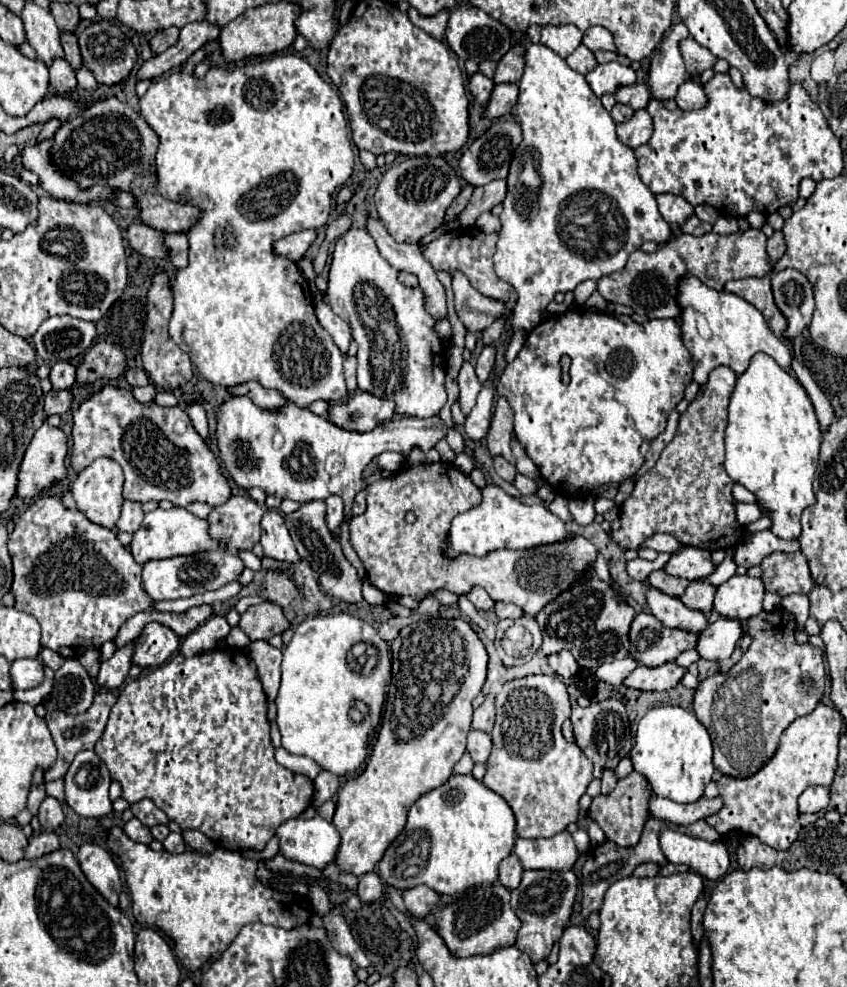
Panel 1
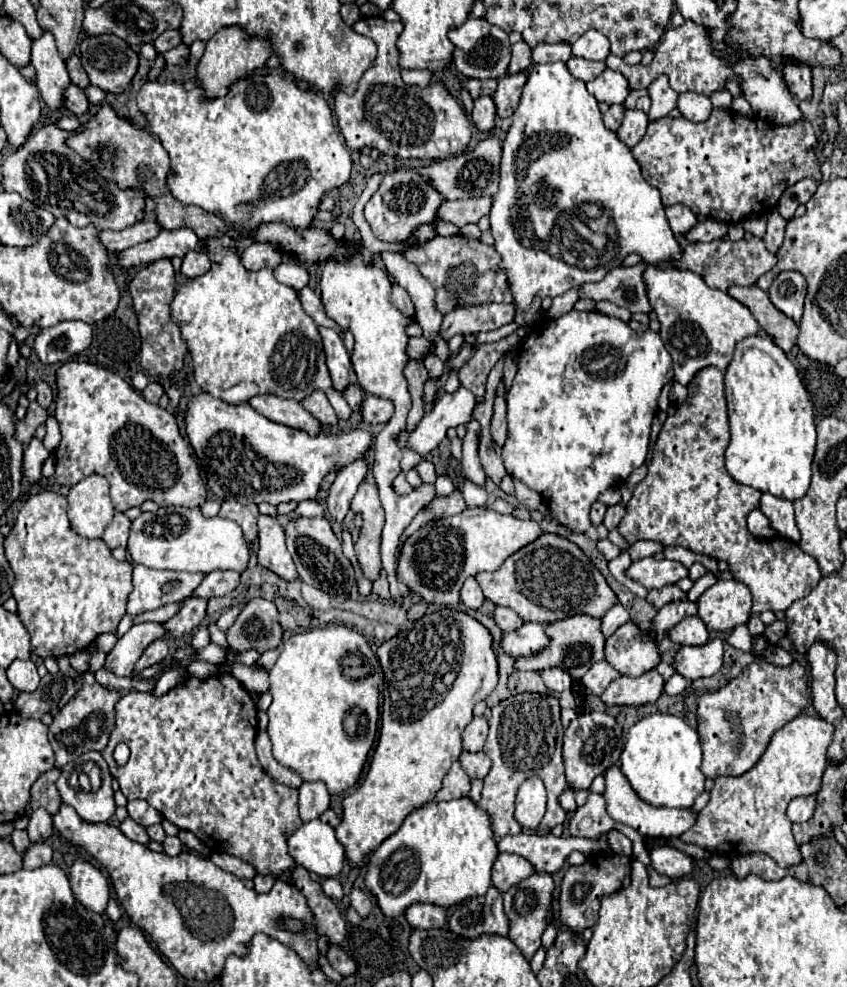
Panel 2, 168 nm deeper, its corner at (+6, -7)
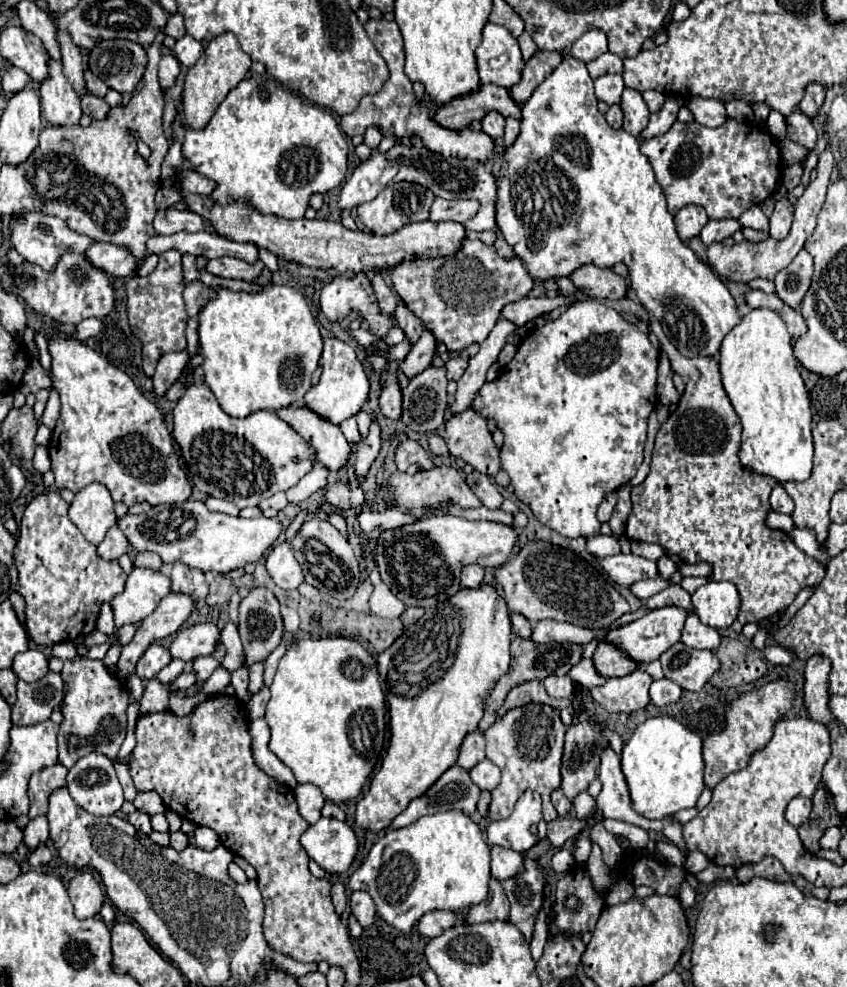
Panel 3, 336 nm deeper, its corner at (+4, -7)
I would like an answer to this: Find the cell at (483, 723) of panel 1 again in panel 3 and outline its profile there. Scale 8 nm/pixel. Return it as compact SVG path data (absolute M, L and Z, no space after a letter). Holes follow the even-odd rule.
M473 730L465 736L461 744L461 754L459 754L457 764L465 770L471 770L483 758L485 758L485 736L481 730Z

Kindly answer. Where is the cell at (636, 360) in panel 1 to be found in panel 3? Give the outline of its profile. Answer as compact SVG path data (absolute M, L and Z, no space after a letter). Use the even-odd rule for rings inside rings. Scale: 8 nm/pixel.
M579 300L575 302L569 310L565 310L559 318L549 320L545 326L533 330L521 344L517 354L513 356L513 360L507 364L505 372L495 380L495 382L485 382L479 396L475 398L475 404L471 406L473 410L477 410L481 416L485 418L493 418L497 422L497 428L505 434L505 442L501 446L501 466L503 470L509 474L511 484L515 488L515 496L525 502L535 518L557 530L559 534L567 536L567 538L589 538L589 536L597 536L599 534L599 520L595 516L597 506L601 504L601 500L605 498L607 492L617 490L619 486L627 484L639 464L643 462L643 446L645 446L645 438L647 438L647 418L655 406L655 386L657 386L657 358L659 352L657 348L649 342L647 334L641 332L635 324L627 322L621 314L617 314L613 308L607 308L605 304L597 302L597 300Z

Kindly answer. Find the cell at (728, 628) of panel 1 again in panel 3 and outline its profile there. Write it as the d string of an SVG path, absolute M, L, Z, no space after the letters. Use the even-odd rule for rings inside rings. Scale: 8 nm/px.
M683 642L673 644L661 658L665 678L677 682L683 690L701 690L703 684L719 670L719 658L713 650L687 648Z

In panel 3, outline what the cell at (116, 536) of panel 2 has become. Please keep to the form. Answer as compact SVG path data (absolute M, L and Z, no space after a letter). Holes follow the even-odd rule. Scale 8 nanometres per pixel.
M115 524L115 526L109 528L109 532L105 534L103 542L97 546L97 552L99 552L99 556L105 558L105 560L117 560L121 554L127 552L127 546L129 546L129 542L127 542L125 534L123 534L121 528Z

